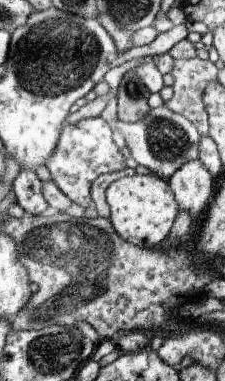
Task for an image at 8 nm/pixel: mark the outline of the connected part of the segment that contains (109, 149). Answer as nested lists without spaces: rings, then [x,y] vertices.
[[[89,117],[77,124],[66,126],[56,151],[45,166],[52,173],[53,182],[63,194],[70,198],[72,203],[87,208],[93,205],[90,190],[94,180],[105,173],[122,171],[126,160],[114,144],[112,130],[106,120],[101,117]]]

